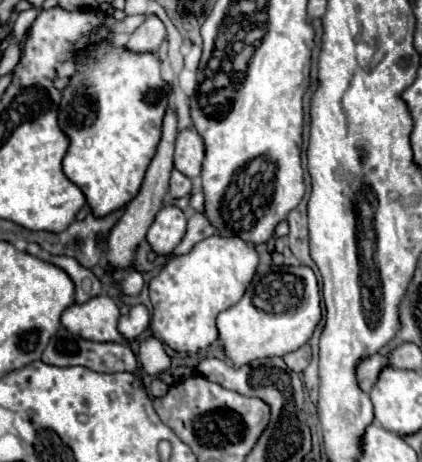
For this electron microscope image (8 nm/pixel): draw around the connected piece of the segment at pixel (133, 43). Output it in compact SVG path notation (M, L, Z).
M148 16L142 22L142 26L130 34L130 38L126 40L124 48L126 50L134 50L136 54L158 52L158 48L164 42L164 38L166 38L164 24L156 16Z

